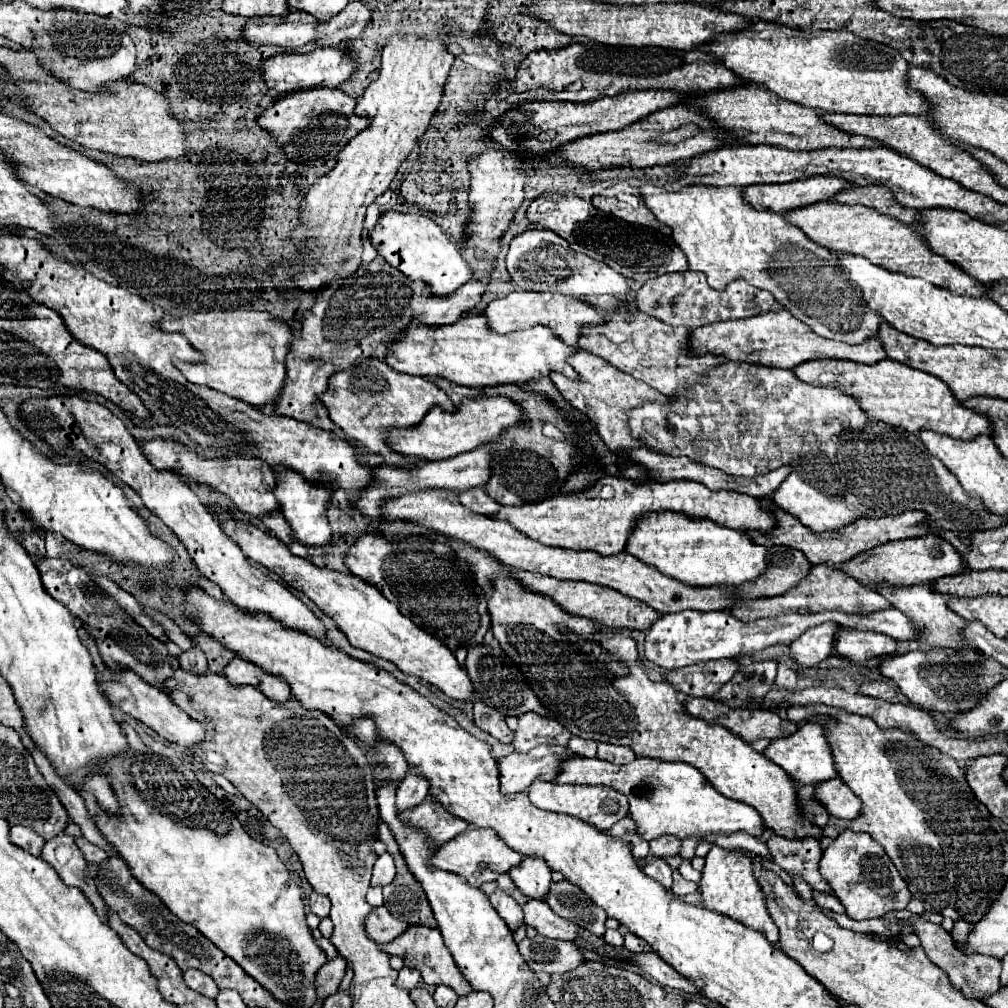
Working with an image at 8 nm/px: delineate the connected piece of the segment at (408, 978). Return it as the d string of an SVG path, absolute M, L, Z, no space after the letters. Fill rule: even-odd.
M404 966L404 968L400 970L400 974L398 974L398 980L396 980L396 984L398 984L400 988L412 990L414 986L418 986L418 982L420 982L420 980L422 980L422 976L420 976L420 972L418 972L418 970Z

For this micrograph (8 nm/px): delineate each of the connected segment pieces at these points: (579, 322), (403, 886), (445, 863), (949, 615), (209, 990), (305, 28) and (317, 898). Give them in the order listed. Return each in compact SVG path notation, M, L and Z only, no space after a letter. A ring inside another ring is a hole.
M514 290L506 298L490 302L488 308L484 310L484 316L488 320L488 326L500 334L514 332L514 330L516 332L526 330L526 328L536 326L536 324L546 324L552 328L554 334L558 334L570 346L578 344L584 328L604 324L604 316L592 304L588 304L580 298L564 296L564 294L552 294L552 292L526 292L526 290Z
M380 822L380 840L386 842L386 850L394 856L396 860L396 878L384 886L384 906L392 912L392 916L396 916L398 920L406 922L406 924L422 924L422 926L436 926L432 908L426 900L426 894L422 890L422 886L418 884L418 880L412 876L412 872L408 870L398 844L390 832L390 828Z
M470 828L470 830L462 832L460 836L452 838L444 846L440 846L436 850L434 858L430 860L430 864L440 870L448 870L448 872L456 872L456 874L464 876L472 886L482 886L484 882L492 882L500 874L510 872L520 862L522 862L522 854L508 848L504 844L504 840L492 828Z
M876 584L874 586L890 604L898 610L902 610L918 628L926 628L922 632L922 638L918 640L922 646L948 646L948 648L958 648L960 644L968 644L958 636L958 630L966 624L964 618L960 618L956 612L948 608L948 594L934 592L932 584L916 584L916 586L888 586L888 584Z
M184 970L182 972L182 978L184 982L198 994L204 994L208 998L216 998L218 994L218 986L214 984L214 980L210 976L206 976L204 972L198 972L198 970Z
M290 12L286 18L258 16L248 18L242 34L252 44L276 44L286 50L298 50L318 38L318 22L308 12Z
M312 892L308 896L308 906L310 906L310 912L314 912L318 918L326 918L330 912L330 900L318 892Z

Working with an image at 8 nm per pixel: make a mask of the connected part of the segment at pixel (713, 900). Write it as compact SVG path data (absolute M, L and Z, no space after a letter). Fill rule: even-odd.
M712 844L710 852L706 856L706 866L702 870L700 890L704 896L704 908L726 914L732 920L738 920L744 926L762 932L768 938L768 942L772 942L772 944L778 940L778 928L772 922L770 914L766 912L766 898L758 884L758 878L754 876L754 860L748 852L728 850L728 848L720 848L720 846Z

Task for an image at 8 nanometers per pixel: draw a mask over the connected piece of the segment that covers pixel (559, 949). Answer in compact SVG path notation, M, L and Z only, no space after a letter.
M540 934L534 938L524 938L518 948L532 972L566 974L584 962L584 956L574 942L554 940Z

